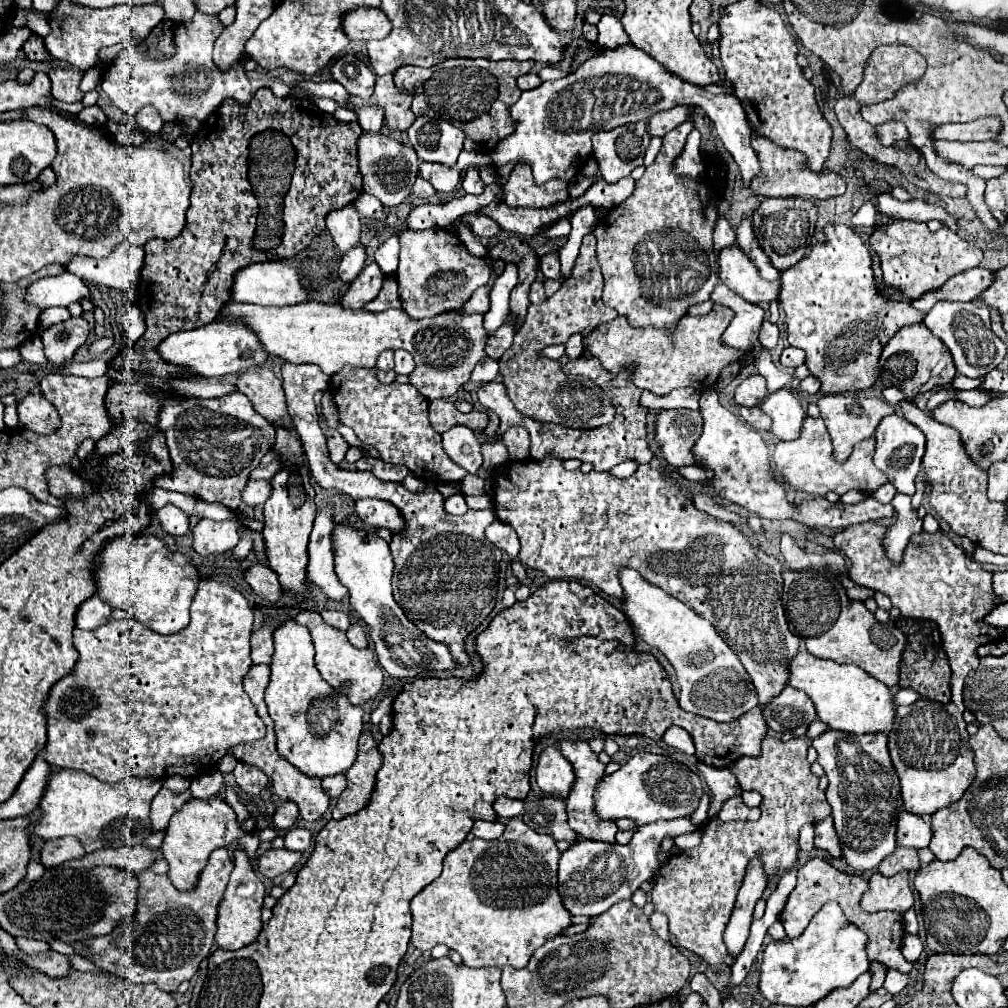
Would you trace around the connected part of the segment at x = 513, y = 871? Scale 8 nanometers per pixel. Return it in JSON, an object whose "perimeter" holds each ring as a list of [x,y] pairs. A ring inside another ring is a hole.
{"perimeter":[[[512,818],[498,840],[464,840],[458,848],[446,854],[442,874],[412,898],[412,944],[420,952],[430,952],[436,944],[446,944],[448,948],[456,950],[462,956],[464,964],[470,968],[524,968],[536,948],[540,948],[546,940],[558,936],[566,926],[570,926],[570,914],[562,906],[556,890],[558,858],[560,850],[556,848],[554,838],[536,834],[520,818]]]}

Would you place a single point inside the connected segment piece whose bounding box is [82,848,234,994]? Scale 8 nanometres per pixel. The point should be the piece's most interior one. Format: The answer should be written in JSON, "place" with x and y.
{"place":[172,932]}

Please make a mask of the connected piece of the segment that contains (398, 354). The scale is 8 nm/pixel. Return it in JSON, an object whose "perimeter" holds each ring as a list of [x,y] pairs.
{"perimeter":[[[394,350],[394,372],[396,374],[410,374],[414,370],[414,360],[412,360],[412,354],[408,354],[406,350]]]}

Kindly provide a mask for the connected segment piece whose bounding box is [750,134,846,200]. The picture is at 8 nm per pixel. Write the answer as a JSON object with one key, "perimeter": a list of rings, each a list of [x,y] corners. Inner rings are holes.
{"perimeter":[[[752,134],[752,146],[758,150],[760,162],[764,162],[764,170],[752,178],[750,190],[756,196],[762,198],[804,198],[804,200],[820,200],[830,196],[842,196],[846,192],[844,180],[834,172],[812,172],[804,166],[802,154],[796,150],[786,150],[770,142],[768,138],[762,138],[758,134]]]}

